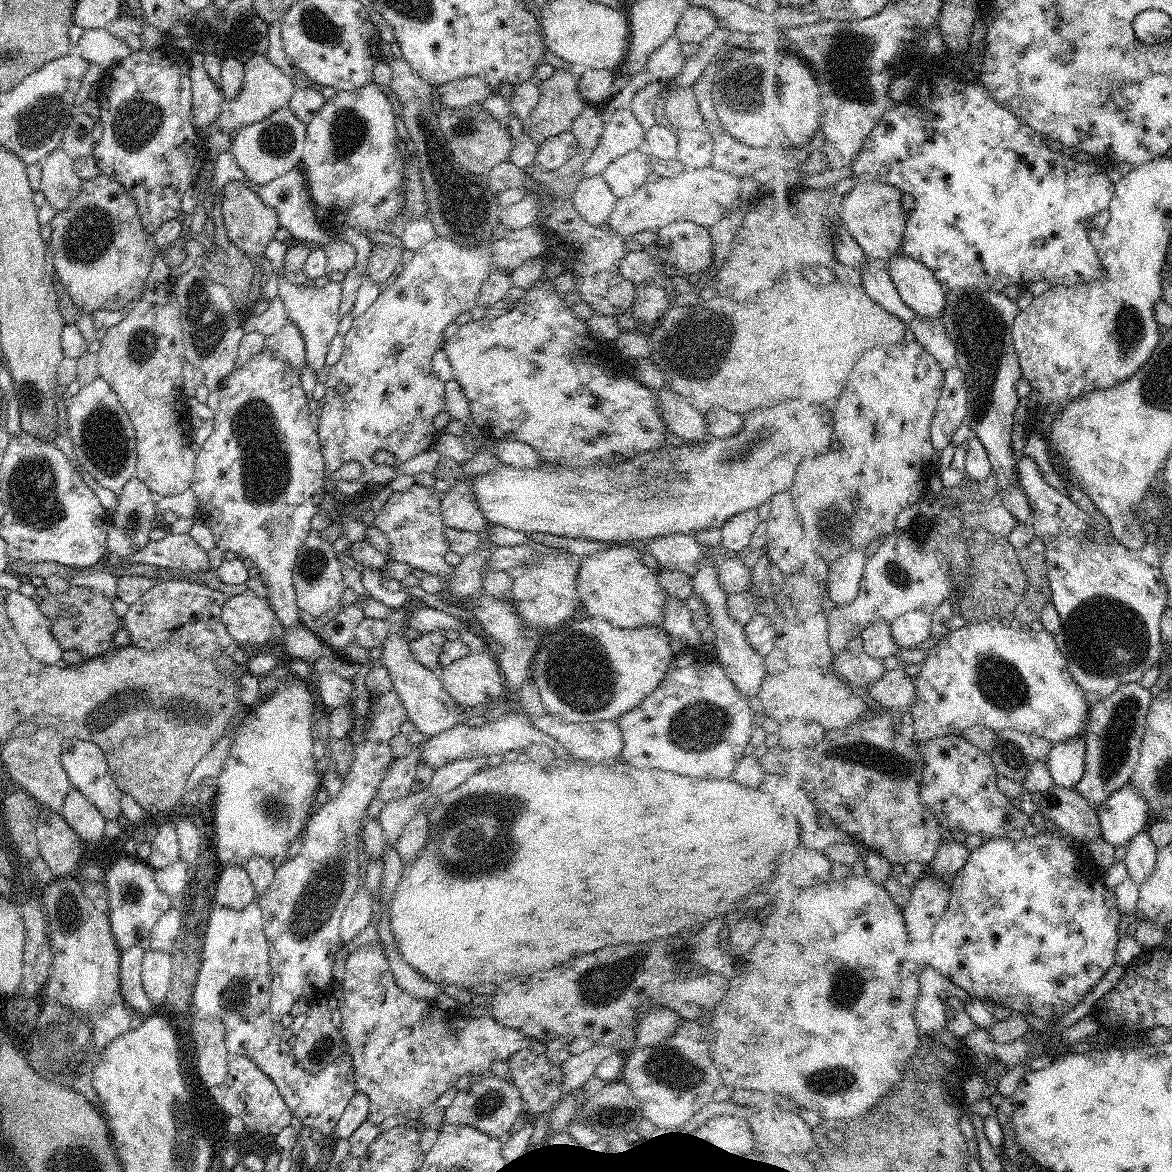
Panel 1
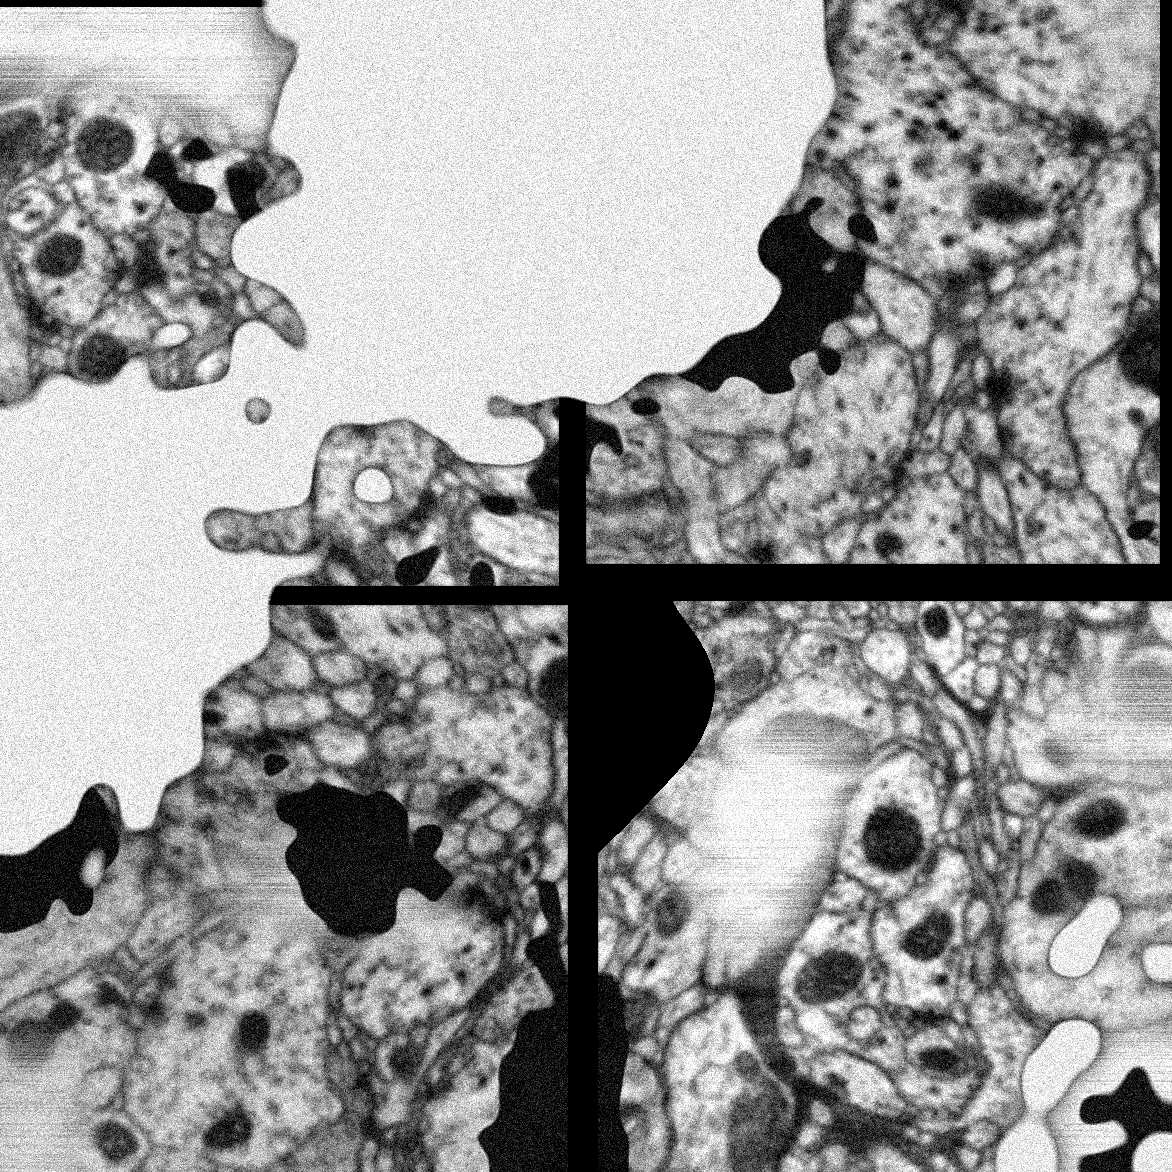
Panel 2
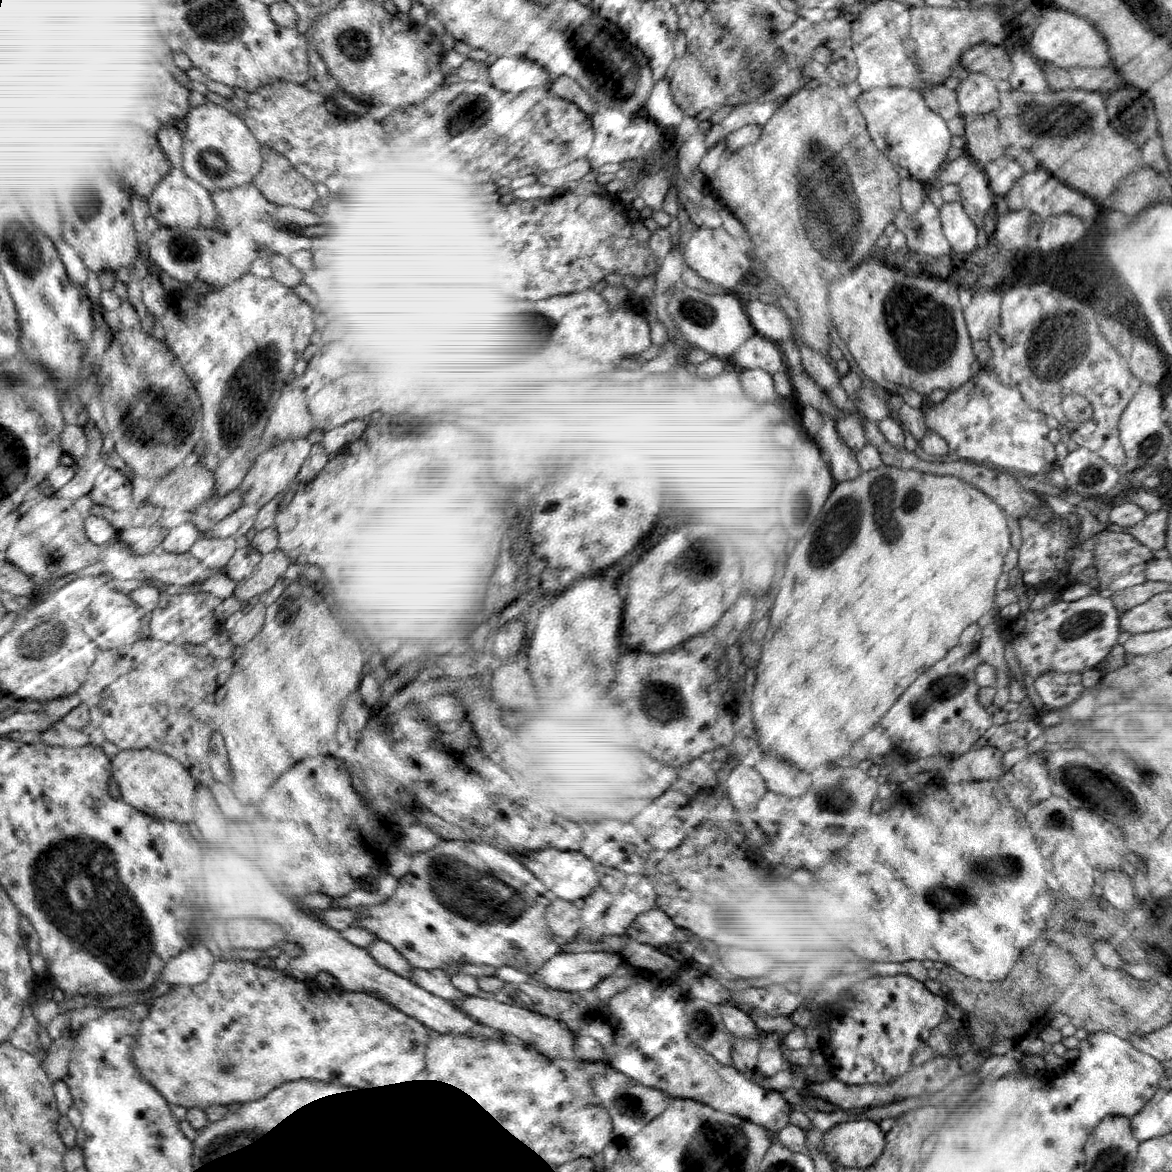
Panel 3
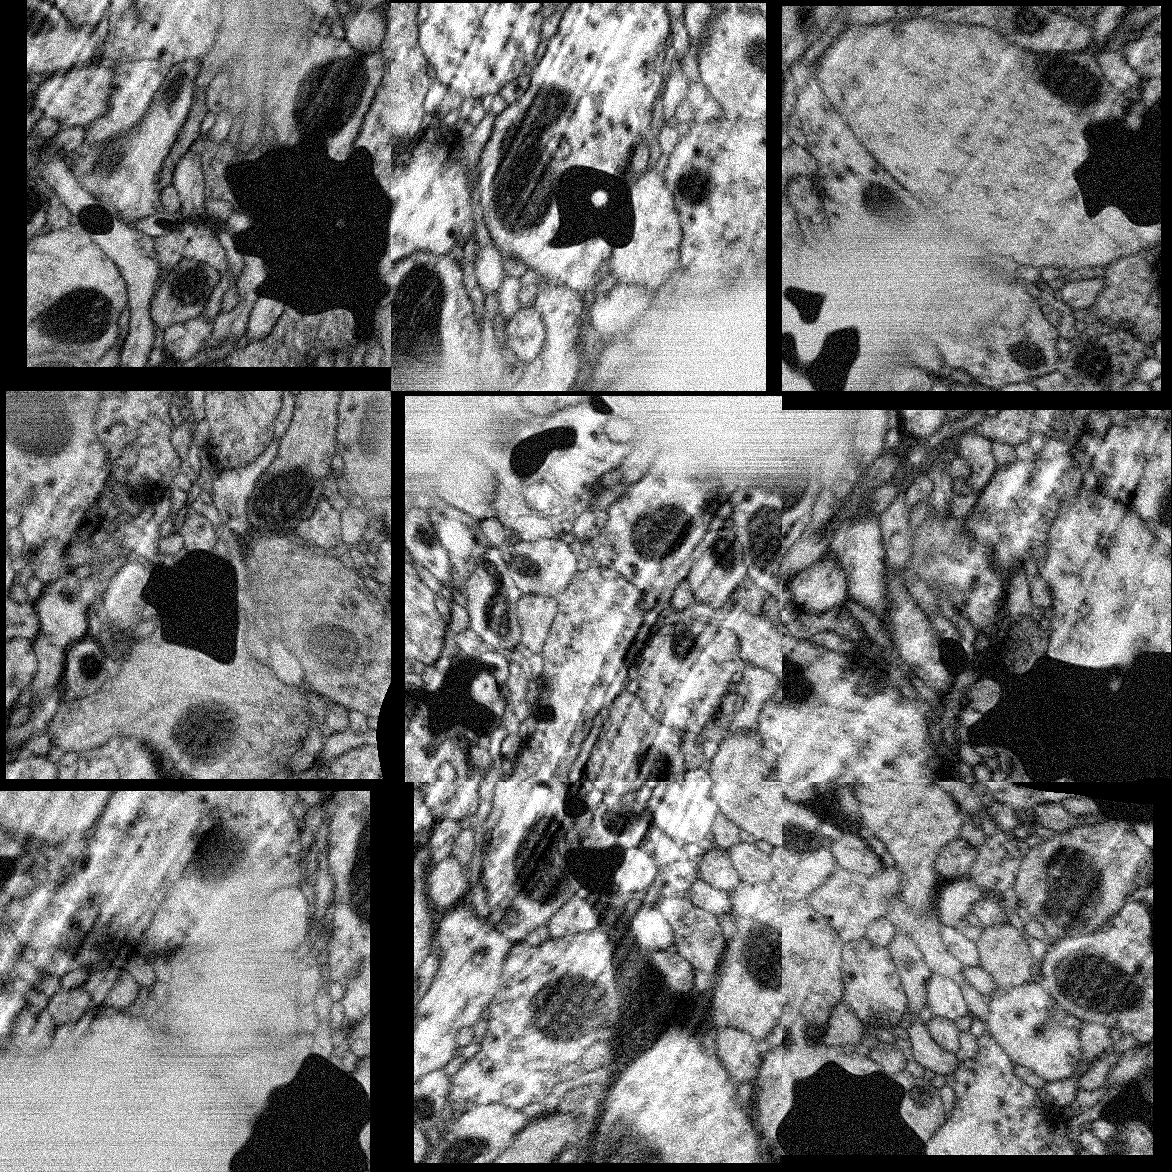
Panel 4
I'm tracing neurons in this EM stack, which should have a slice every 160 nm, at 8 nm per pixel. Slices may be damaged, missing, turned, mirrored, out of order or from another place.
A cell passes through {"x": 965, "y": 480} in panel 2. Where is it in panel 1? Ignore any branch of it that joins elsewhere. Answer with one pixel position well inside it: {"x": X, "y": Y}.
{"x": 978, "y": 465}

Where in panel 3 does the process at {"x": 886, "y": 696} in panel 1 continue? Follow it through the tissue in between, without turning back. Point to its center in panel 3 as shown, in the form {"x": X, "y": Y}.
{"x": 653, "y": 929}

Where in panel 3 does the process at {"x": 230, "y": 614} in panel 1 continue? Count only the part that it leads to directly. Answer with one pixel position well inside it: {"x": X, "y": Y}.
{"x": 713, "y": 252}

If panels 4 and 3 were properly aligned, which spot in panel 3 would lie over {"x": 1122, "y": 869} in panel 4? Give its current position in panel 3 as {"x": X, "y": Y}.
{"x": 135, "y": 367}

